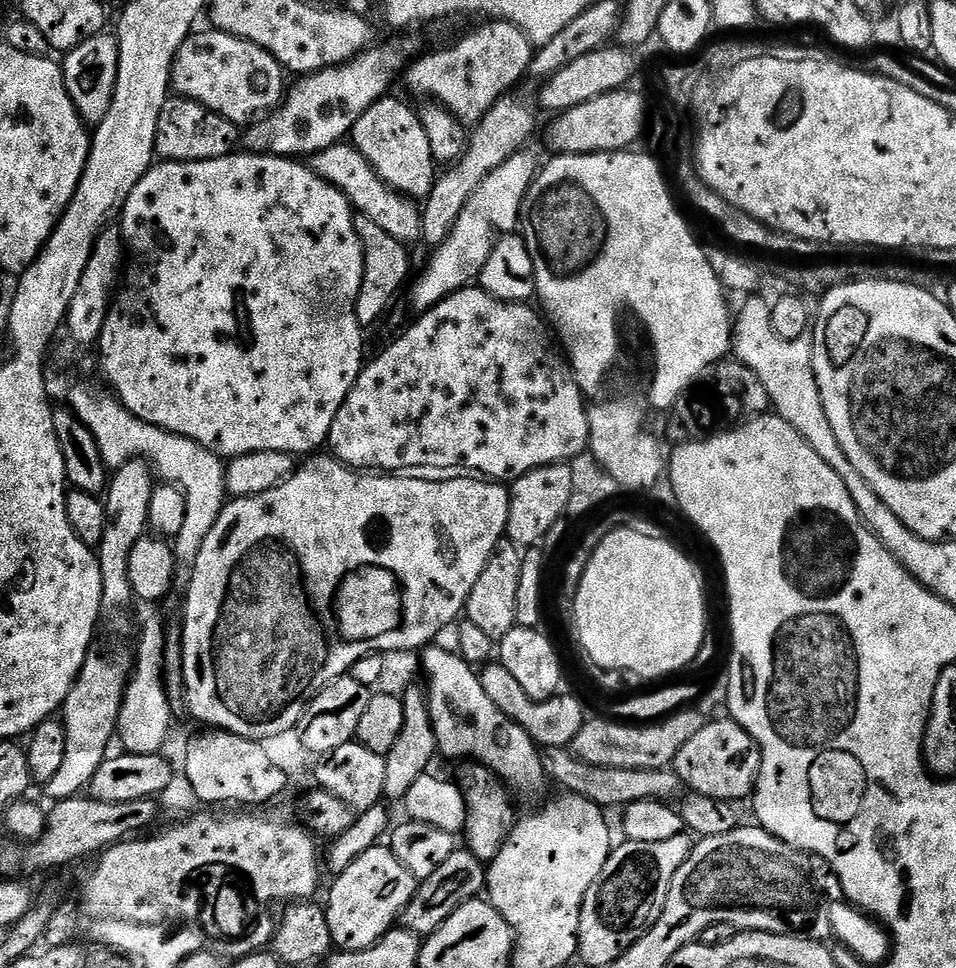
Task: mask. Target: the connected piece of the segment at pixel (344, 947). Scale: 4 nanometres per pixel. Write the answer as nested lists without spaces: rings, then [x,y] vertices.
[[[388,846],[366,850],[362,858],[354,858],[353,864],[346,866],[346,870],[342,870],[333,880],[336,881],[328,892],[324,913],[333,945],[341,952],[365,951],[397,927],[410,898],[414,898],[418,883]]]

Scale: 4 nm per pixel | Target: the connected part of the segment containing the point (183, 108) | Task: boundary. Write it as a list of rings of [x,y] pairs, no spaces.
[[[169,98],[162,106],[162,118],[158,118],[156,135],[156,156],[161,161],[198,162],[231,156],[237,151],[236,143],[242,140],[242,132],[237,124],[214,114],[206,106],[193,100]]]

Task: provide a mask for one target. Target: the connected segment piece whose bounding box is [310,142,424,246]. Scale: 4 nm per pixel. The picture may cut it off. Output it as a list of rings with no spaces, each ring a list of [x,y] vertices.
[[[341,142],[321,152],[315,152],[310,158],[310,167],[314,174],[318,174],[318,178],[339,188],[359,215],[370,218],[370,222],[375,222],[377,226],[382,226],[382,230],[386,230],[390,238],[398,238],[398,242],[405,246],[412,246],[415,240],[421,239],[424,217],[421,205],[413,197],[395,192],[351,143]]]

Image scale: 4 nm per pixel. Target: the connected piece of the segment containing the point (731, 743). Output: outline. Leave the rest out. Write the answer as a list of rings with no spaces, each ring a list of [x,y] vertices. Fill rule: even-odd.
[[[723,718],[724,720],[716,720],[706,722],[702,726],[702,730],[698,730],[698,734],[694,734],[694,738],[690,738],[690,742],[686,742],[686,746],[682,746],[682,750],[678,750],[674,761],[674,770],[678,774],[681,785],[688,792],[697,792],[698,794],[706,794],[706,798],[714,798],[715,800],[731,800],[733,802],[747,801],[753,795],[756,778],[760,775],[760,748],[752,740],[750,733],[740,724],[731,718]]]

